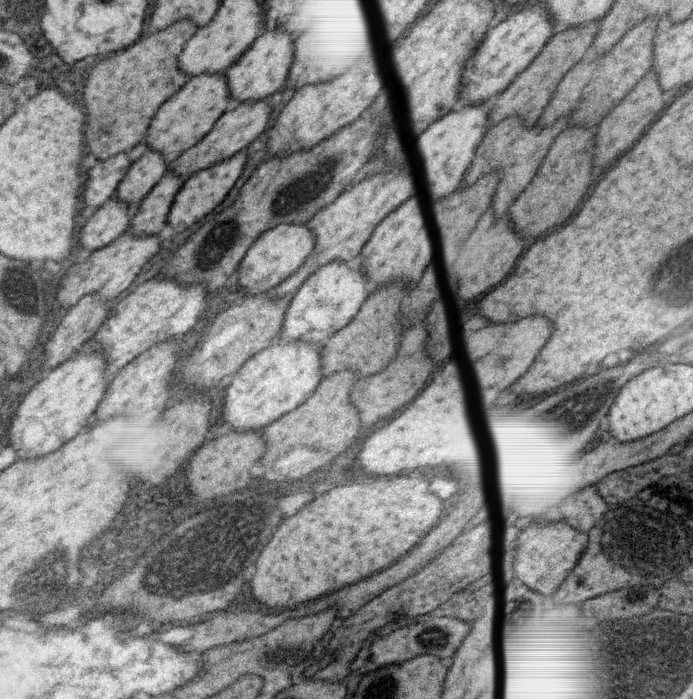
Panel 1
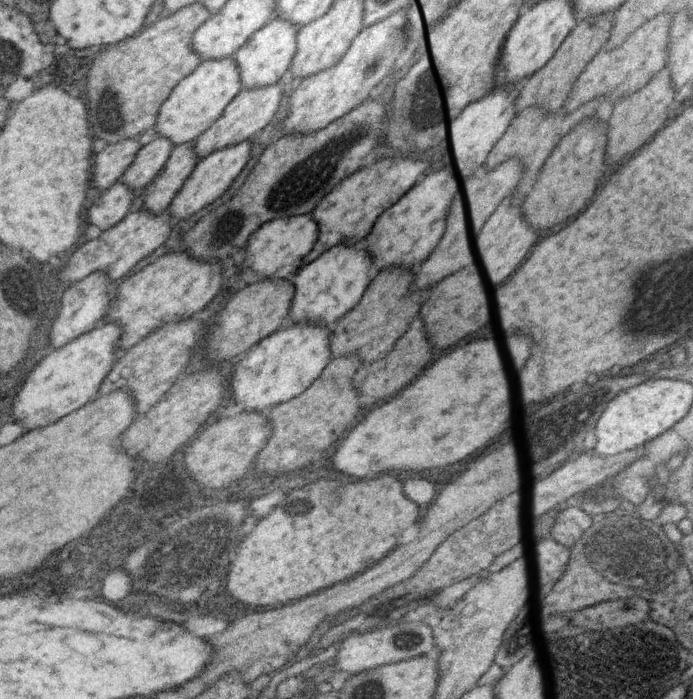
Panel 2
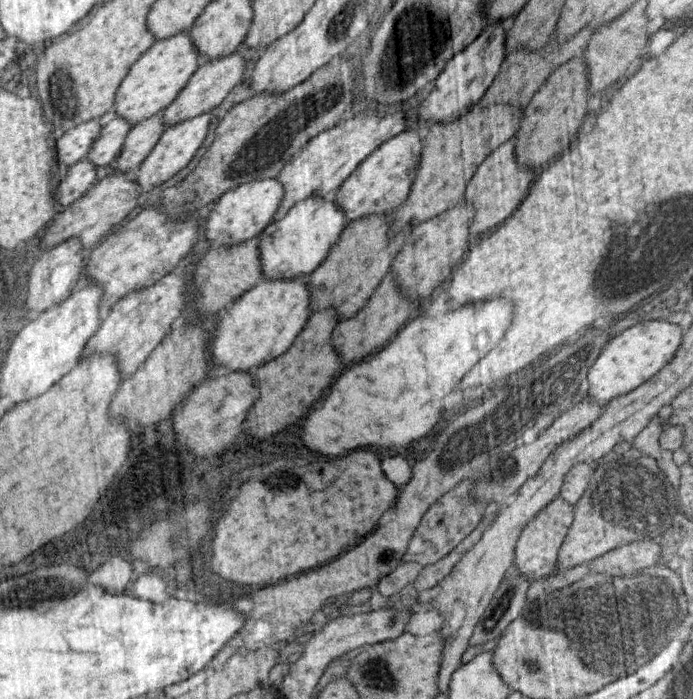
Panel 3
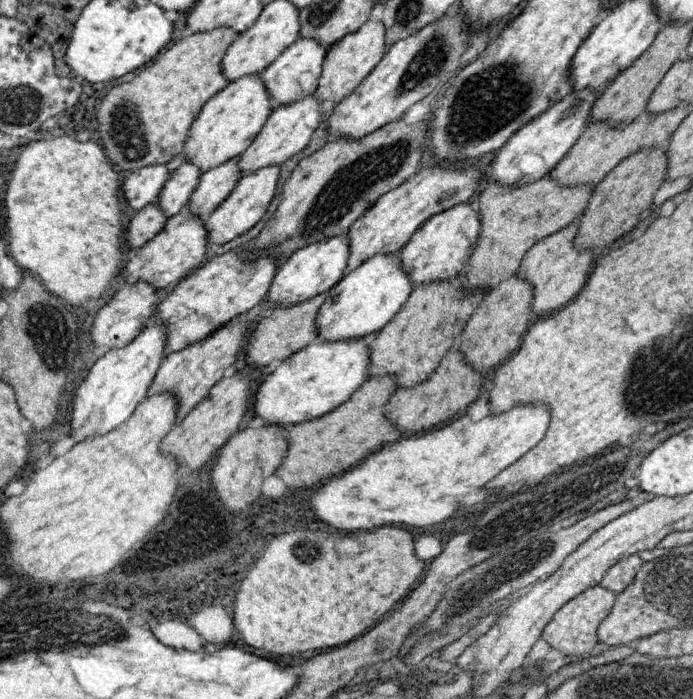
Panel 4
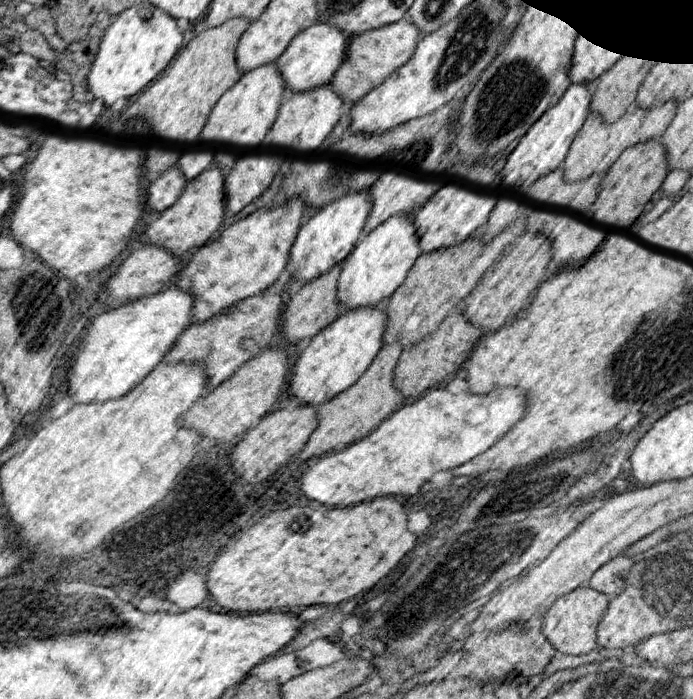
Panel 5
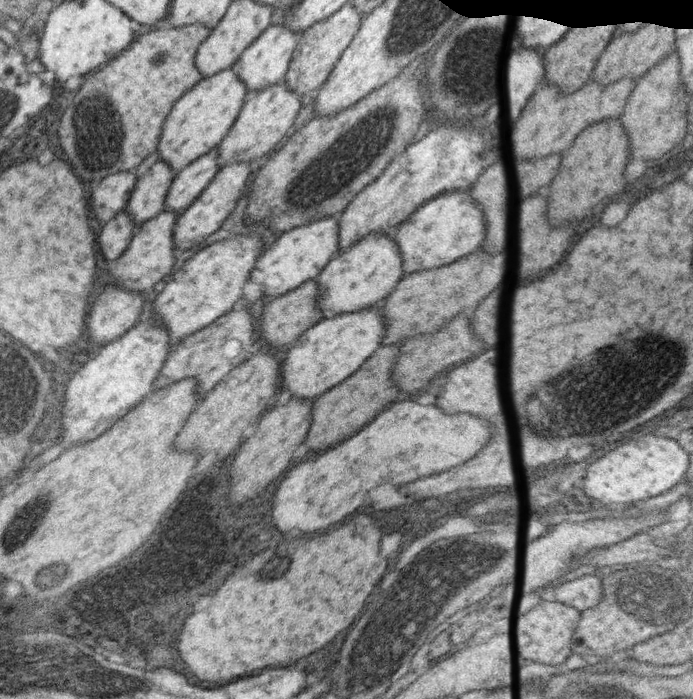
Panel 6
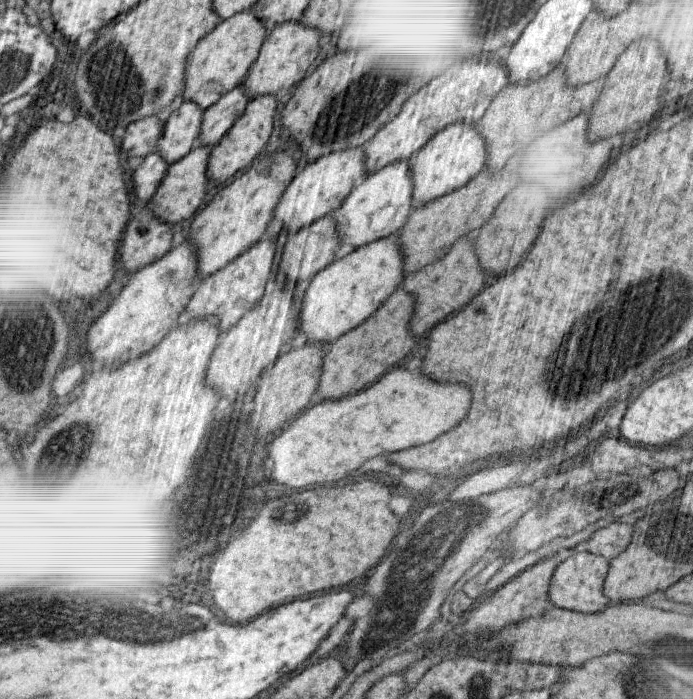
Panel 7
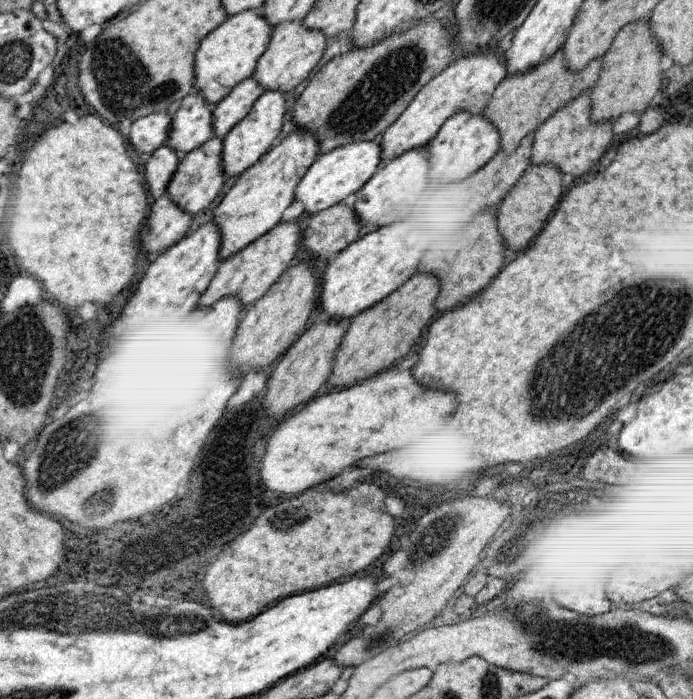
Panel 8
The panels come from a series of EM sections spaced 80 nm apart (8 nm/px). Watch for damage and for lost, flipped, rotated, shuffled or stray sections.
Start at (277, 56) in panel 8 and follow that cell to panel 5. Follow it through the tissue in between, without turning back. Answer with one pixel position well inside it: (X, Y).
(303, 121)

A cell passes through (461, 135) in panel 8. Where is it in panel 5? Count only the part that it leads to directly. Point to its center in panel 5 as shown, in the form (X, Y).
(453, 213)

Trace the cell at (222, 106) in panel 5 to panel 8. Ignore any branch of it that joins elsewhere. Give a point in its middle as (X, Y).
(230, 53)

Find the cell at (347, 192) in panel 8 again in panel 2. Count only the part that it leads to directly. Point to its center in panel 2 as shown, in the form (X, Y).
(275, 250)

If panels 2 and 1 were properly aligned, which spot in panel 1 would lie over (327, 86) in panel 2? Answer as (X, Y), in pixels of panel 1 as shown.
(338, 85)

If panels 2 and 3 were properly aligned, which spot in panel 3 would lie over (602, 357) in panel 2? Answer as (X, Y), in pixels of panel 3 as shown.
(595, 303)

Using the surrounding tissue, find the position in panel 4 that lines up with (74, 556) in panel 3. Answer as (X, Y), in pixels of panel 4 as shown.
(99, 598)

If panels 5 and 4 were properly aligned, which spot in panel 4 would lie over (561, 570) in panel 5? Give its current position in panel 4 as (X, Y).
(569, 578)

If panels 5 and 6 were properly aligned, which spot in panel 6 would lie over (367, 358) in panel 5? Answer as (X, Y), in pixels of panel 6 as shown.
(348, 369)

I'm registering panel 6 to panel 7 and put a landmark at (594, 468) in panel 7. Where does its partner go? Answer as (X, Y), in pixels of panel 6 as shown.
(558, 524)

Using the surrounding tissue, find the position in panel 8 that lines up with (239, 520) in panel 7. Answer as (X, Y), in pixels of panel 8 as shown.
(236, 521)

